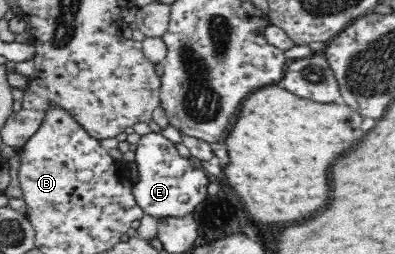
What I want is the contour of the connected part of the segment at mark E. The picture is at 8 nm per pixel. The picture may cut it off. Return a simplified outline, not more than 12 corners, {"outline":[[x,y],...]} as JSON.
{"outline":[[161,134],[135,152],[134,198],[158,219],[206,199],[207,171]]}

